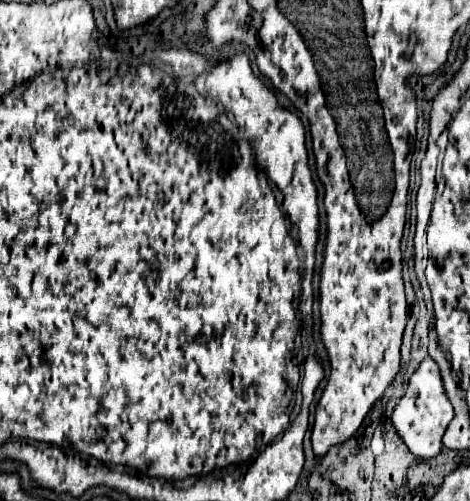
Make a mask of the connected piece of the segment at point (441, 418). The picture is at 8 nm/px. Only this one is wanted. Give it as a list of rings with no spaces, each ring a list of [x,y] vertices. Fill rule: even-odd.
[[[426,357],[414,375],[410,377],[408,389],[404,397],[398,401],[398,405],[392,411],[392,425],[396,433],[402,437],[402,441],[408,445],[408,449],[420,457],[420,459],[432,459],[434,455],[440,453],[440,443],[442,435],[452,419],[452,403],[444,391],[442,379],[440,379],[440,369],[438,363],[432,357]]]

